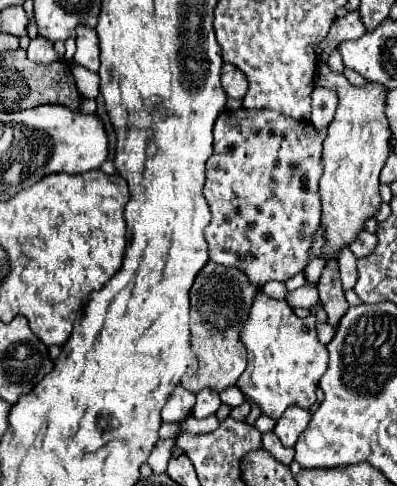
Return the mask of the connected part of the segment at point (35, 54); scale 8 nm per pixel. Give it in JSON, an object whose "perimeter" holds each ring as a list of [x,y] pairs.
{"perimeter":[[[37,36],[37,38],[31,40],[31,44],[29,44],[29,48],[27,48],[27,56],[29,56],[33,62],[61,60],[61,56],[55,54],[53,44],[47,42],[47,38],[43,38],[43,36]]]}

